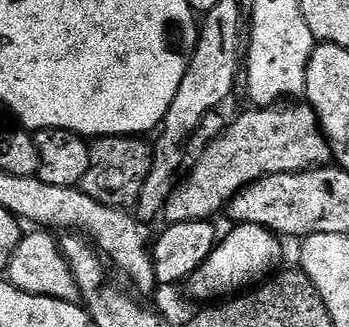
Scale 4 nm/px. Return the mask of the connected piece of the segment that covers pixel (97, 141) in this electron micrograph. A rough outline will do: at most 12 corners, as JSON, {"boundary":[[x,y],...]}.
{"boundary":[[98,136],[79,188],[127,209],[150,178],[153,145]]}

